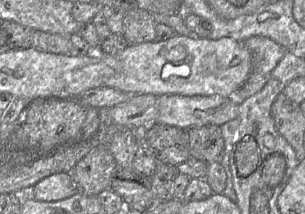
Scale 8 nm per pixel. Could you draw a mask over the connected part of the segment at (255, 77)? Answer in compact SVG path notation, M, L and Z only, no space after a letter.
M252 36L242 44L252 57L252 69L243 85L237 90L234 98L244 100L259 92L268 81L271 72L286 54L286 50L275 41L261 36Z

